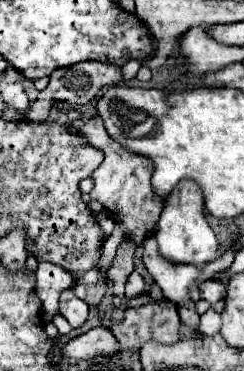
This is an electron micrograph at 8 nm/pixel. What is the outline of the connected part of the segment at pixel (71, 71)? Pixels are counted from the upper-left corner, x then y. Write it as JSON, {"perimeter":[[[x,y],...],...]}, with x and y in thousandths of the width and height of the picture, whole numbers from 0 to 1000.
{"perimeter":[[[344,162],[344,167],[295,173],[279,183],[238,183],[238,189],[221,189],[221,199],[205,199],[197,232],[156,253],[156,270],[131,280],[131,291],[115,296],[115,307],[107,307],[98,323],[180,329],[197,318],[197,302],[205,302],[205,291],[213,291],[221,275],[254,270],[254,275],[287,275],[287,280],[361,280],[377,264],[393,264],[410,253],[410,243],[426,232],[459,232],[459,226],[525,226],[525,216],[508,210],[500,183],[484,173]]]}

